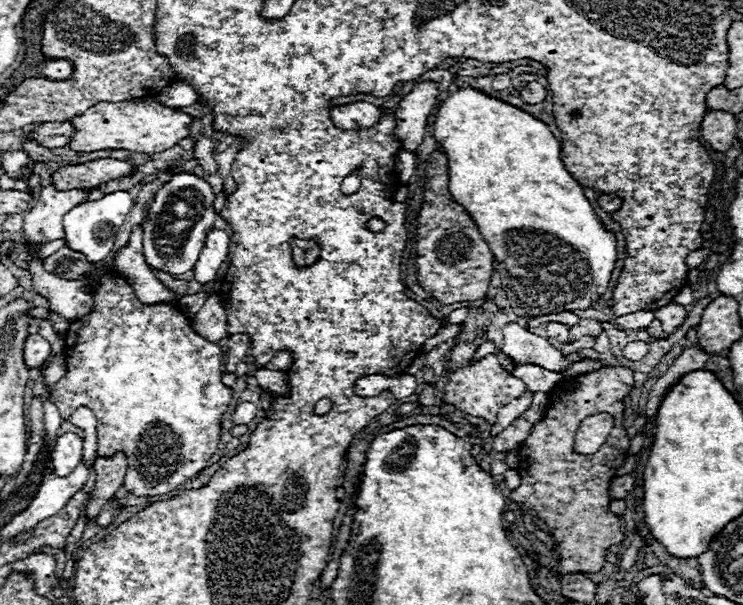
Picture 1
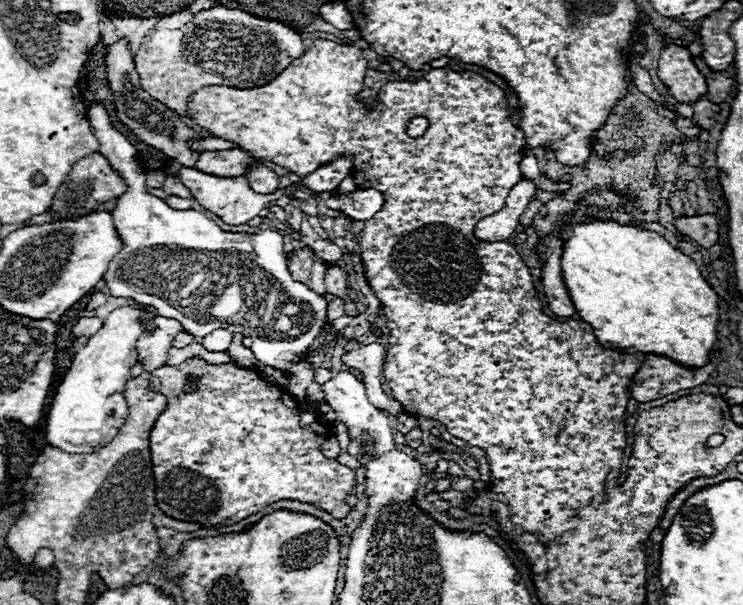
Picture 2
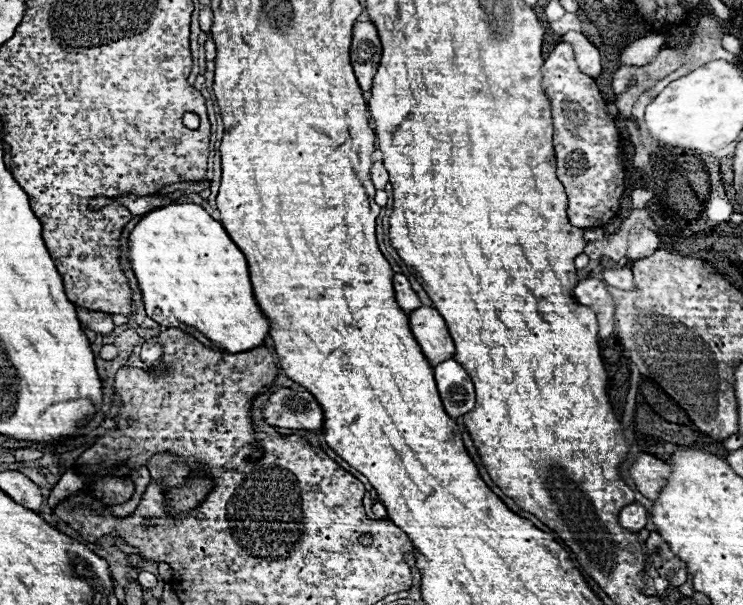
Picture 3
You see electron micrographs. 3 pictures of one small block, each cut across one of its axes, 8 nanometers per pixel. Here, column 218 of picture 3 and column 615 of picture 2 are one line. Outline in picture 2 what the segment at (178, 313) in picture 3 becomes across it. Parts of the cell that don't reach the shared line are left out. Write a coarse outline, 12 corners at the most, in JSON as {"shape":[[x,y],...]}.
{"shape":[[592,220],[564,244],[602,346],[712,360],[718,294],[656,232]]}

